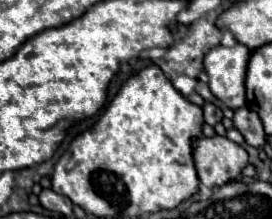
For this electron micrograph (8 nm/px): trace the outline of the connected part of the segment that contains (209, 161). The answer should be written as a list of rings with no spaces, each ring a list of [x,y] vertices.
[[[220,135],[196,137],[192,141],[192,159],[198,179],[206,187],[224,185],[238,179],[240,171],[248,165],[246,149]]]

